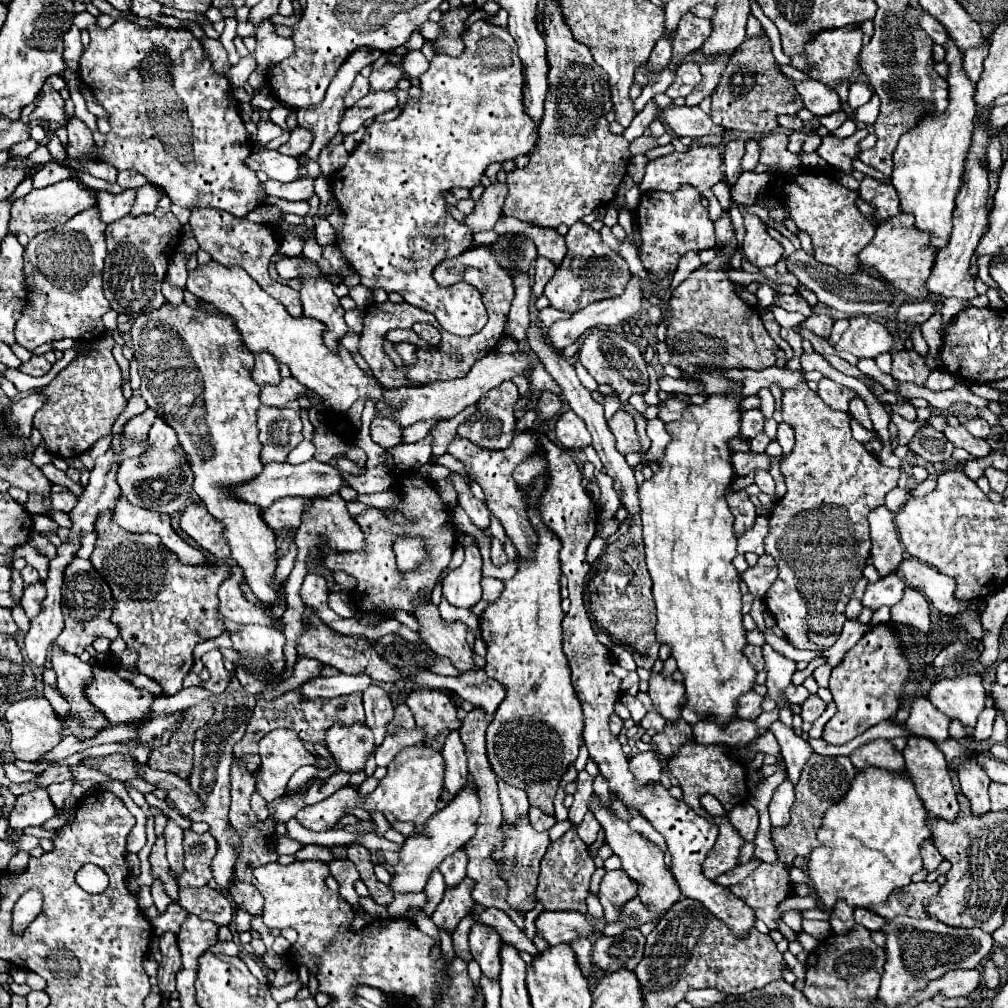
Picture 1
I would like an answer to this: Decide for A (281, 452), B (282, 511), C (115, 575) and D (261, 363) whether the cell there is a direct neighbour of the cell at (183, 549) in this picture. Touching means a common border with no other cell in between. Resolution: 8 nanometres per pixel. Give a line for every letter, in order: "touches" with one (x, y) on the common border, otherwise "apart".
A: apart
B: apart
C: touches (160, 540)
D: apart

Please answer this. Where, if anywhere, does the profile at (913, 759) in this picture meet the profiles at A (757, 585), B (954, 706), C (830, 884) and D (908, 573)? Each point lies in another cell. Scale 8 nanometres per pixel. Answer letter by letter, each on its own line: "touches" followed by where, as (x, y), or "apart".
A: apart
B: apart
C: touches (918, 793)
D: apart

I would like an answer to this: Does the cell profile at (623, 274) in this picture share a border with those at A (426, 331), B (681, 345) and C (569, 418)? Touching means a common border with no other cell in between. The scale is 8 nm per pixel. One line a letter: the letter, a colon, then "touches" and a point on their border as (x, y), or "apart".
A: apart
B: apart
C: apart

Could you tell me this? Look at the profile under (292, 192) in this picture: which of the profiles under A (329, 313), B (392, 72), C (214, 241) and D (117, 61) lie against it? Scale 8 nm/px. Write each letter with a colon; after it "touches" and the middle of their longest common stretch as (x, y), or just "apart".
A: apart
B: apart
C: apart
D: touches (264, 189)

